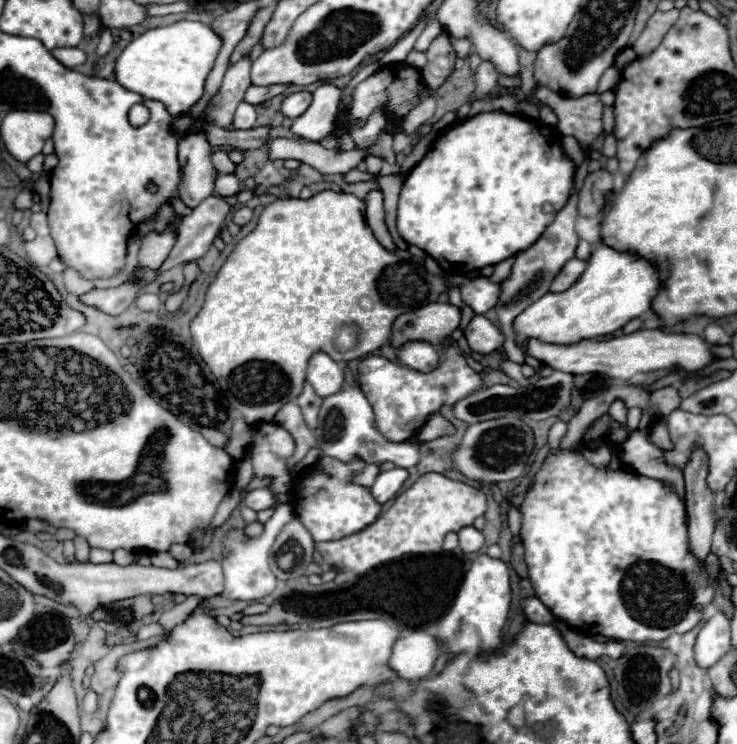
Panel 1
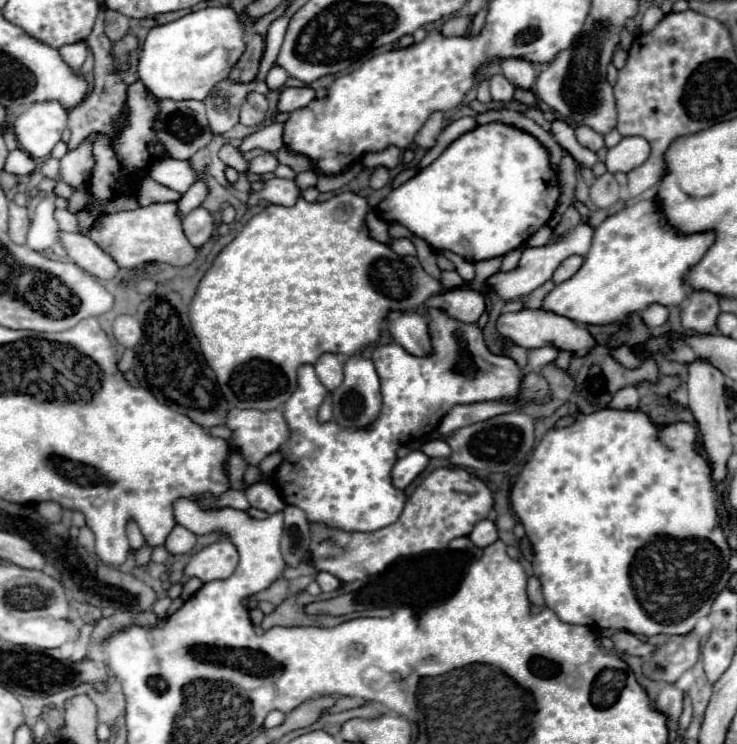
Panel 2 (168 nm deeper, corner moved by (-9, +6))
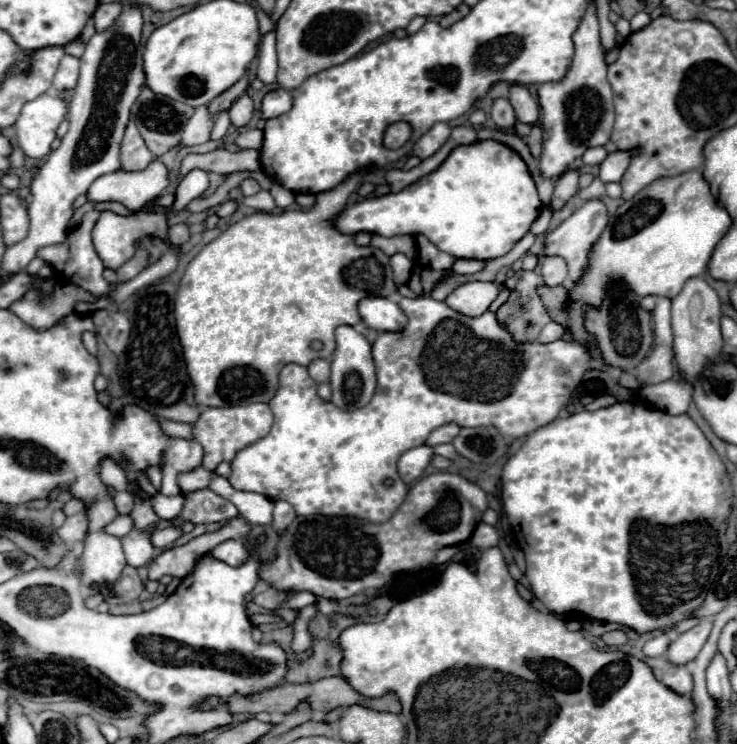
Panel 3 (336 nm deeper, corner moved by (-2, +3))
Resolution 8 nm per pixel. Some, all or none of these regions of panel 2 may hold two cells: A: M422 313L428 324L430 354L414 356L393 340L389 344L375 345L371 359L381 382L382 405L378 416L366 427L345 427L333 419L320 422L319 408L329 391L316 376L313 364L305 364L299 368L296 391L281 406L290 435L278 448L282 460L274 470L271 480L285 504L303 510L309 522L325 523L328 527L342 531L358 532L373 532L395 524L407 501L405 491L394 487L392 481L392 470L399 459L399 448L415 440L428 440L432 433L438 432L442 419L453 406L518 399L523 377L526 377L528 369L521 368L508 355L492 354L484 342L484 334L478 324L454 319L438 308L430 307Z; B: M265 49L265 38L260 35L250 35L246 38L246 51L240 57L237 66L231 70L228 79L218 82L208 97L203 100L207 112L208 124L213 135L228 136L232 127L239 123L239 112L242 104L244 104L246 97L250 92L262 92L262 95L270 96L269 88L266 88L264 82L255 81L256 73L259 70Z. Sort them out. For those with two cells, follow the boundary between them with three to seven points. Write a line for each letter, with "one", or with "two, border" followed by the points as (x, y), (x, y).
A: one
B: two, border (228, 78), (231, 82), (253, 80)

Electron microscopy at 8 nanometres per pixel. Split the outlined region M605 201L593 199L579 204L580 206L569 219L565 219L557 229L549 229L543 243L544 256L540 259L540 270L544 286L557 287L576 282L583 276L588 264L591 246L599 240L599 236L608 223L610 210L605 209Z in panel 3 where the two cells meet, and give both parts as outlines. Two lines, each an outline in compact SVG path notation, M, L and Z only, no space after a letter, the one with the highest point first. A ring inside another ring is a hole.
M593 199L579 204L580 206L569 219L565 219L557 229L549 229L543 243L544 255L560 256L567 262L569 282L576 282L583 276L588 264L591 246L599 240L599 236L608 223L610 210L605 209L605 201Z
M544 255L540 259L540 270L544 286L557 287L567 285L568 268L567 262L560 256Z

